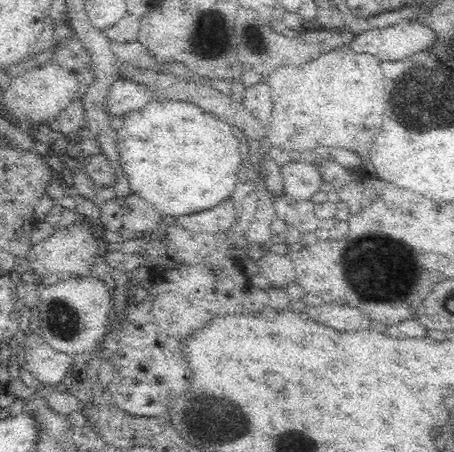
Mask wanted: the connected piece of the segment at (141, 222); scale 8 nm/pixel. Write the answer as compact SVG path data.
M134 192L121 202L122 227L135 235L151 231L159 221L160 215L153 204L141 199Z

